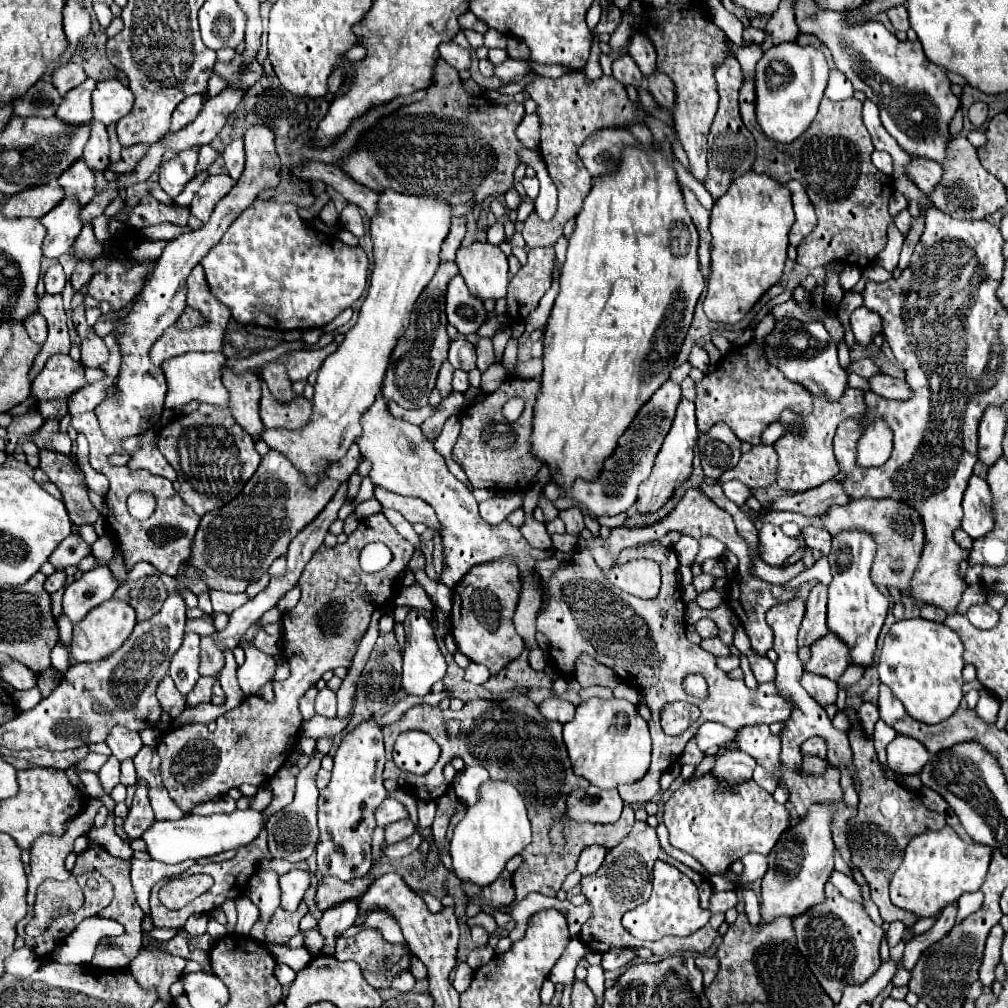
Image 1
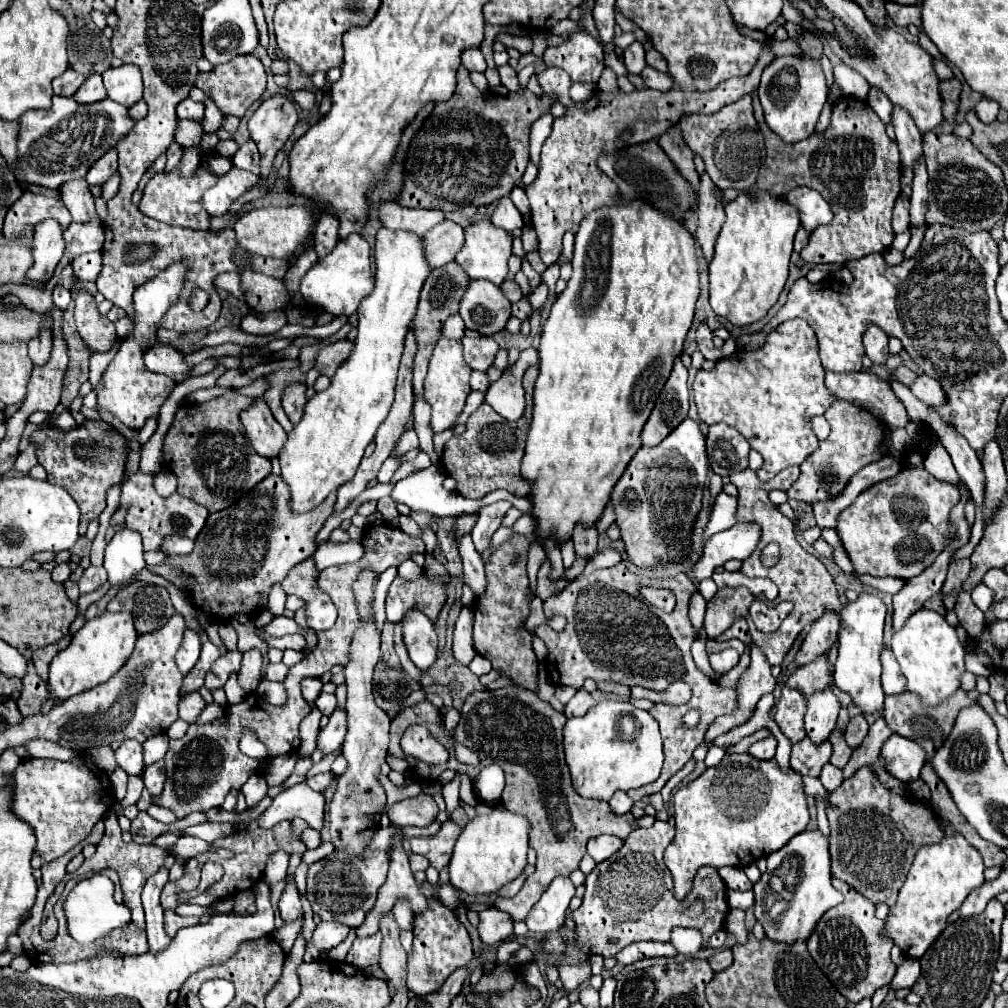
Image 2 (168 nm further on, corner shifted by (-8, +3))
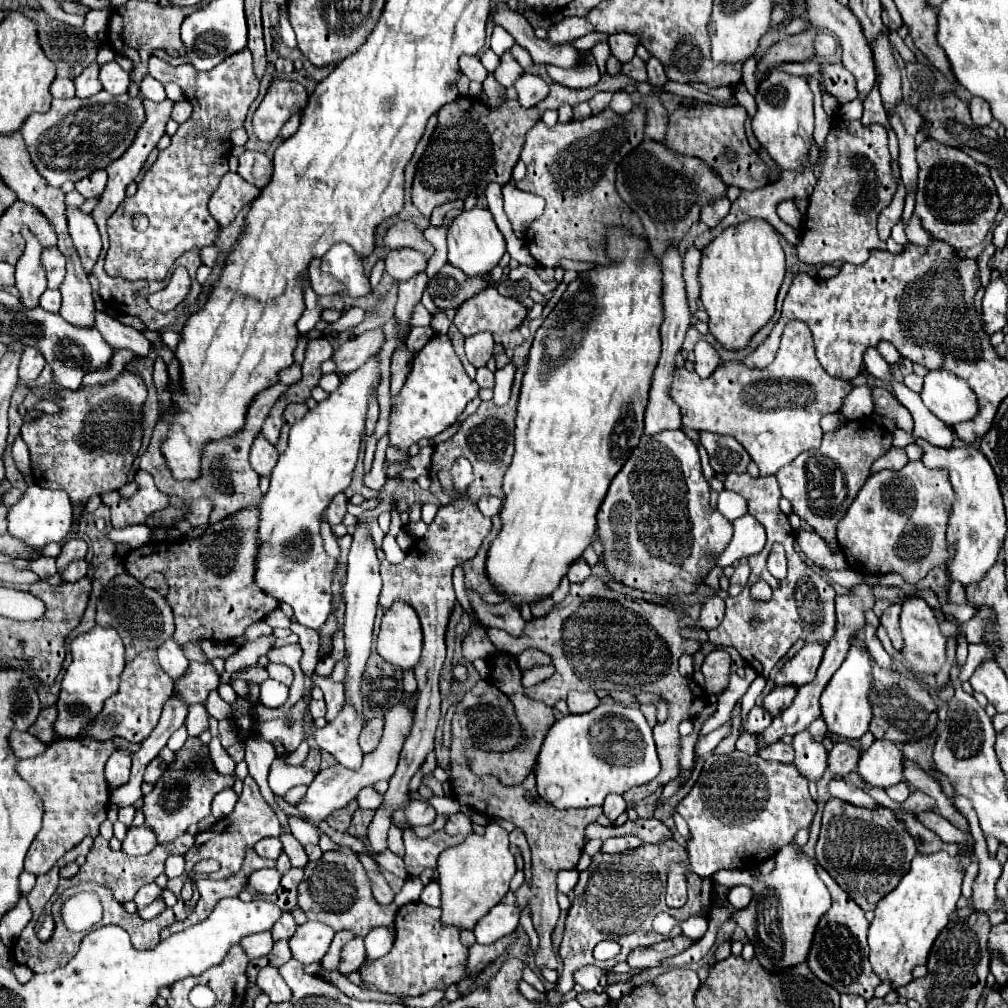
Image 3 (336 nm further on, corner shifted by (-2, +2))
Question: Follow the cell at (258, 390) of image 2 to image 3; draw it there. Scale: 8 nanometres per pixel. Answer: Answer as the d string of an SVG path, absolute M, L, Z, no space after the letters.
M293 364L293 366L285 368L281 372L281 378L279 378L279 382L283 382L283 384L295 384L299 380L301 380L301 366L299 364Z

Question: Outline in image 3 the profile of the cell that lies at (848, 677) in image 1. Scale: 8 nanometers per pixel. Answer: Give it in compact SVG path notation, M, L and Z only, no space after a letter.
M820 716L817 720L813 721L808 727L809 734L811 734L815 740L822 741L827 733L827 727L823 718Z

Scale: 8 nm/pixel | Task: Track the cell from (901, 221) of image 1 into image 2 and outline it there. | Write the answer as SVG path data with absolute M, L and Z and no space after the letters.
M901 195L893 209L893 231L903 233L909 231L909 197Z

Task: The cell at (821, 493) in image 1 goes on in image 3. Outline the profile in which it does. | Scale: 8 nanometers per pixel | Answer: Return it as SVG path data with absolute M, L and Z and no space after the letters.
M891 448L885 456L881 456L881 458L873 464L873 470L871 470L871 472L879 472L879 470L883 470L883 468L887 468L887 470L901 470L907 462L909 462L909 458L907 458L905 448Z

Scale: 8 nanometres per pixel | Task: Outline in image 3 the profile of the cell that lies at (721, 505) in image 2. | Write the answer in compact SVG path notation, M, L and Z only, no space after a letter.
M723 490L719 494L719 504L717 504L717 510L727 518L727 520L735 520L735 518L741 518L747 514L747 502L737 494L737 492L731 492L731 490Z

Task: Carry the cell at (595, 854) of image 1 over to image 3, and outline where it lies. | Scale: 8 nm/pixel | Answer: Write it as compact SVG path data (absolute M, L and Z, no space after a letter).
M621 836L621 838L609 838L603 842L603 848L601 852L609 852L609 854L619 854L619 852L627 852L627 850L633 850L633 848L639 848L643 844L641 838L637 836Z

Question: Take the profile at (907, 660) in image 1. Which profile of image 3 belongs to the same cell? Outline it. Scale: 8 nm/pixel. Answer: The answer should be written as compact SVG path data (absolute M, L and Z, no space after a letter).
M907 598L903 600L901 608L903 608L901 610L901 632L905 638L905 648L901 654L911 664L913 670L937 674L945 662L945 638L939 632L939 622L935 618L935 612L923 598Z

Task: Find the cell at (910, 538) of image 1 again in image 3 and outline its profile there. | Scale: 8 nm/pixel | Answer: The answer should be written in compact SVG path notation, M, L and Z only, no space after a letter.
M921 460L903 470L881 470L869 476L837 528L839 546L851 570L859 574L901 574L907 584L917 584L935 566L945 566L951 550L945 540L953 504L947 470L927 468Z

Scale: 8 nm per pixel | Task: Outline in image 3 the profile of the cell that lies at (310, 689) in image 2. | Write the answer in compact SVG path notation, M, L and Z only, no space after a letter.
M269 664L267 666L267 672L269 672L269 678L277 680L277 682L283 682L285 686L291 686L293 682L293 672L289 666L283 666L283 664Z

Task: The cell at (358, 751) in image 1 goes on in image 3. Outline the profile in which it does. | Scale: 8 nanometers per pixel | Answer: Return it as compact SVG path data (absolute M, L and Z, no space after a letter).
M359 522L353 532L353 544L349 550L349 568L347 568L347 584L345 584L345 646L349 650L349 666L347 666L347 694L349 700L355 704L355 708L361 712L361 680L363 670L369 658L371 640L373 640L373 622L377 612L377 598L381 590L381 576L379 576L379 560L377 560L377 548L373 544L373 536L367 522Z

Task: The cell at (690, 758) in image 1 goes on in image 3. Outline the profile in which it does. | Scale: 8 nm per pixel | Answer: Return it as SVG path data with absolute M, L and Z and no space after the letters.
M727 722L725 726L721 726L721 728L709 732L707 736L701 736L701 738L695 742L695 748L693 748L695 758L701 758L701 756L713 752L713 750L717 748L717 744L719 744L729 732L731 732L731 722Z

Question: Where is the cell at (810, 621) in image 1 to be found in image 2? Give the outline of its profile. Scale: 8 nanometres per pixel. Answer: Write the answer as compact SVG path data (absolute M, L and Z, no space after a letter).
M833 611L823 613L811 625L801 649L797 651L797 655L795 655L797 663L805 665L807 661L813 661L817 655L829 651L831 645L835 645L837 631L839 631L839 617L837 617L837 613L833 613Z

